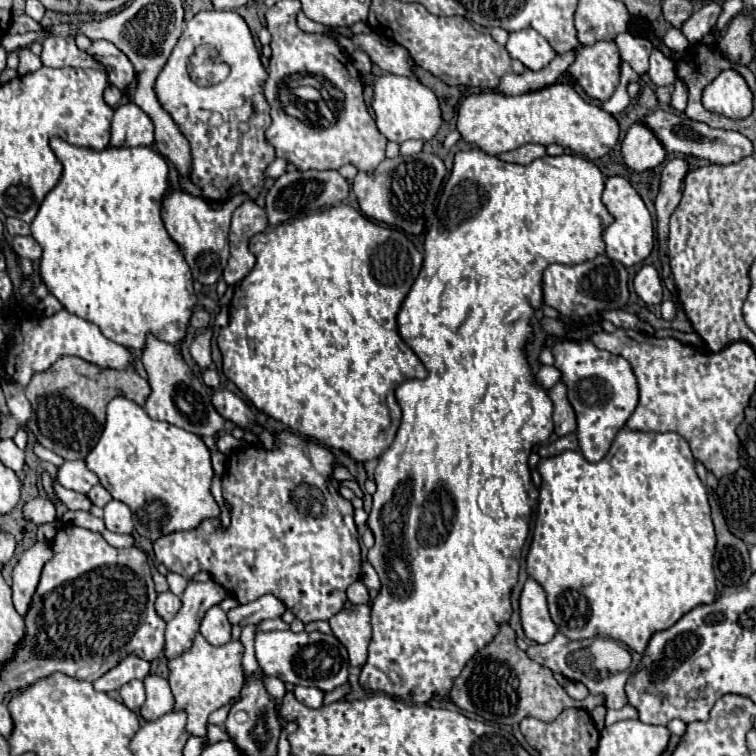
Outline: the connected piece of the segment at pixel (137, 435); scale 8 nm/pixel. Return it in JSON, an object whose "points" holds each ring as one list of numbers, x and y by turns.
{"points":[[117,396,109,402,105,430,85,462,87,468,99,476,99,482,109,488,109,494,131,508,135,530,145,538,157,540,171,532,193,530,201,524,201,520,219,516,219,506,211,494,213,466,209,448,199,436,193,436,193,432,185,432,175,424,149,418,145,408,135,404,133,400]]}

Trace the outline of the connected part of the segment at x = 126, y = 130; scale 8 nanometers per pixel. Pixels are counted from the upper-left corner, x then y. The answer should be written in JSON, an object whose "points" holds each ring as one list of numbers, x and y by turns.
{"points":[[133,102,115,108,111,126,111,146,149,146,153,144,153,122]]}

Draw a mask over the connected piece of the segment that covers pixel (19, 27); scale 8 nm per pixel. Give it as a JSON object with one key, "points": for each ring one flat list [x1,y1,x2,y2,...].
{"points":[[15,14,15,16,11,18,9,32,19,32,19,34,25,34,25,32,29,32,29,30,39,32,39,30,41,30,39,22,35,22,33,18,29,18,27,14]]}

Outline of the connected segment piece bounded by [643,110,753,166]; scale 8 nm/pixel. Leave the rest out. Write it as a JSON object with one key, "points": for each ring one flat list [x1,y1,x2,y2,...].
{"points":[[657,110,649,116,643,118,643,122,657,134,657,138,661,140,661,144,667,148,669,154,681,154,681,156,691,156,691,158,703,158,709,160,713,164,719,166,729,166,729,164,737,164,737,160,751,156,753,154,753,144,747,136,743,136,741,132,735,130,717,130,711,128,703,122,693,122,687,116,677,116,665,110]]}

